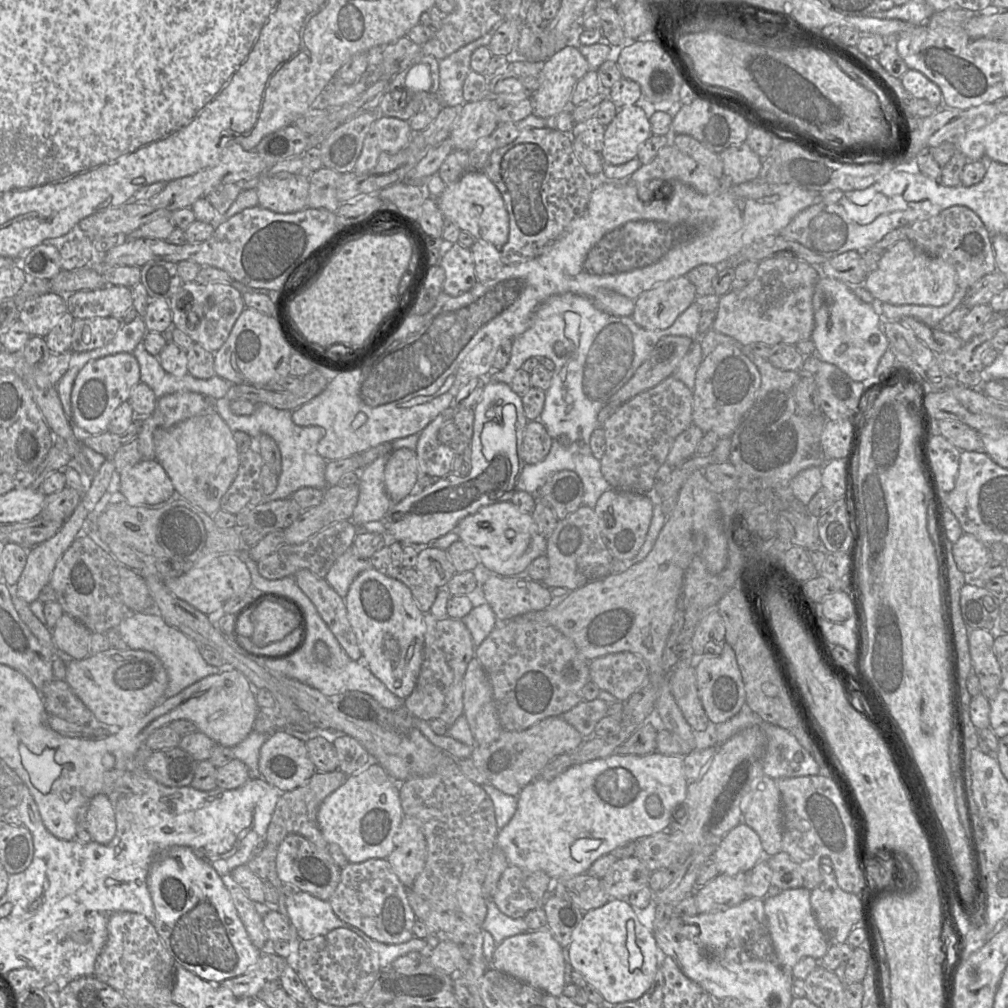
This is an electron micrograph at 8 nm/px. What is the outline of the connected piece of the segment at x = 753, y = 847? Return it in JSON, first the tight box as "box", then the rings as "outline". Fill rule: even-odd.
{"box":[710,822,764,875],"outline":[[[742,822],[721,839],[710,859],[719,874],[736,875],[751,870],[764,857],[760,837]]]}

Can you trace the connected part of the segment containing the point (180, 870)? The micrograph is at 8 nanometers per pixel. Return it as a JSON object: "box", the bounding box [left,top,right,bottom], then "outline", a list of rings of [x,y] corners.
{"box":[147,846,261,984],"outline":[[[173,846],[159,854],[149,867],[147,886],[155,910],[155,920],[151,923],[175,967],[183,967],[207,982],[219,984],[244,974],[257,962],[261,950],[250,941],[228,888],[211,865],[198,858],[192,849]]]}

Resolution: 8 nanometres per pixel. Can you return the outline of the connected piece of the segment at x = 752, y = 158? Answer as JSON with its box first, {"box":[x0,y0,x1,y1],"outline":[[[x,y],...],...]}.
{"box":[719,142,763,185],"outline":[[[746,142],[730,146],[719,153],[723,162],[724,174],[729,176],[734,185],[754,180],[758,177],[763,159]]]}

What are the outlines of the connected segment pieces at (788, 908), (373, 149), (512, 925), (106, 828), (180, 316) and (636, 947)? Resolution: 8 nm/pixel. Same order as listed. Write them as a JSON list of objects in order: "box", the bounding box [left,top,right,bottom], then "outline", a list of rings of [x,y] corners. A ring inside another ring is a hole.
[{"box":[764,887,830,970],"outline":[[[803,887],[783,890],[774,897],[764,899],[764,911],[777,956],[786,970],[791,970],[804,957],[820,960],[826,954],[830,944],[813,916],[810,905],[810,890]]]},{"box":[353,116,413,174],"outline":[[[379,116],[367,133],[353,172],[364,174],[377,164],[382,153],[394,154],[404,149],[413,137],[408,121]]]},{"box":[480,899,528,945],"outline":[[[486,899],[486,906],[486,917],[480,927],[492,935],[496,945],[508,937],[528,931],[523,918],[508,917],[499,910],[491,899]]]},{"box":[84,794,116,843],"outline":[[[98,794],[84,809],[84,821],[91,841],[109,843],[116,832],[114,797]]]},{"box":[167,281,246,353],"outline":[[[194,281],[183,283],[167,301],[172,312],[173,328],[183,331],[195,343],[212,353],[226,342],[236,320],[246,308],[242,294],[225,283],[197,284]],[[191,313],[198,313],[199,321],[190,323]]]},{"box":[564,899,661,1004],"outline":[[[611,899],[605,905],[599,908],[586,911],[583,919],[580,921],[580,923],[572,933],[570,945],[564,949],[567,949],[569,963],[572,966],[572,969],[581,973],[586,981],[600,992],[606,1003],[612,1004],[639,999],[650,988],[659,970],[661,959],[661,954],[659,952],[653,932],[640,922],[636,914],[633,912],[631,905],[623,899]]]}]

